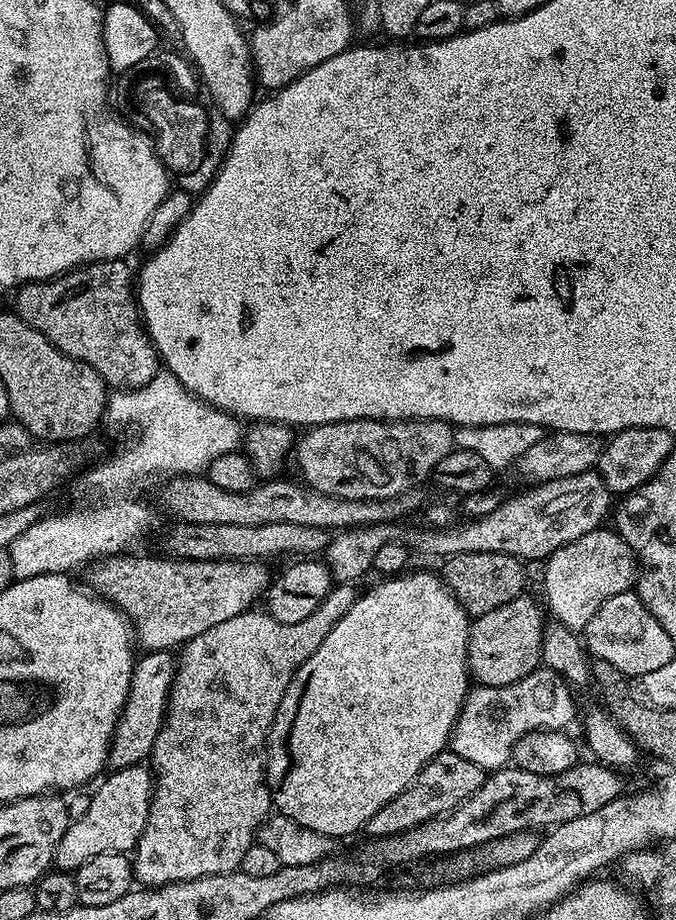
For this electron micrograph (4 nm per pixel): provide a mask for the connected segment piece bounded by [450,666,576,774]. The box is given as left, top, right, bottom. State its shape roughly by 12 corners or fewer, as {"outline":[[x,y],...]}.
{"outline":[[543,666],[473,687],[450,751],[491,774],[527,732],[559,732],[573,689]]}

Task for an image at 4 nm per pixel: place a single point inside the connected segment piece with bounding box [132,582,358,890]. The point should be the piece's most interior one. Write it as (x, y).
(210, 796)

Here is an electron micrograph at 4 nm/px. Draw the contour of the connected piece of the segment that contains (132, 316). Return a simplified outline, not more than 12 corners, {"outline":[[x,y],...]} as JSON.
{"outline":[[98,260],[14,311],[116,390],[161,371],[134,272]]}

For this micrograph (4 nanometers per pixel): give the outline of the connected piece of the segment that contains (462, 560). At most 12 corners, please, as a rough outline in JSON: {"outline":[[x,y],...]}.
{"outline":[[497,552],[447,557],[445,586],[472,618],[525,591],[525,565]]}

